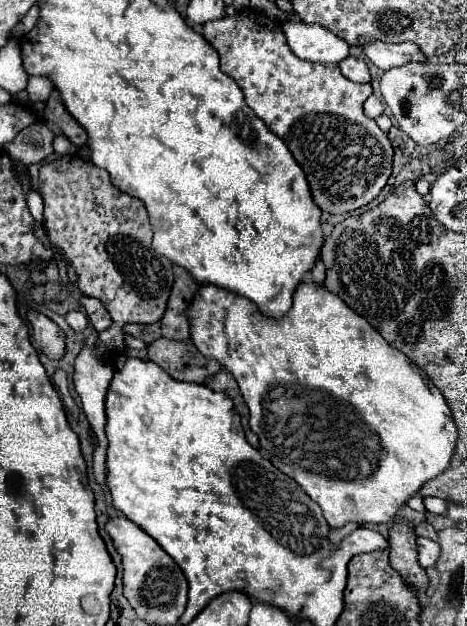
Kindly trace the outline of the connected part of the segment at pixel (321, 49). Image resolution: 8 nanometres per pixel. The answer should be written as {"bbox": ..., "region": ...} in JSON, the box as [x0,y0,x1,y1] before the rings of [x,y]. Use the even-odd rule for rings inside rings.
{"bbox":[283,19,349,63],"region":[[[289,19],[283,25],[283,31],[291,51],[299,59],[319,63],[339,63],[349,55],[349,45],[317,23],[307,25],[299,19]]]}

